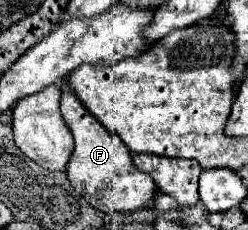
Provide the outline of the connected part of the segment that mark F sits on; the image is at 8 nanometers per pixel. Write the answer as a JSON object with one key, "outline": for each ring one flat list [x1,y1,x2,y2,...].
{"outline":[[66,79,62,81,62,101,60,111,64,123,74,135,74,153,68,163,68,179,78,195,82,195,94,209,104,213,136,213,150,209,156,195,154,179,134,167,128,147,118,135,112,135,100,121,96,121,80,105,74,93,70,93]]}

